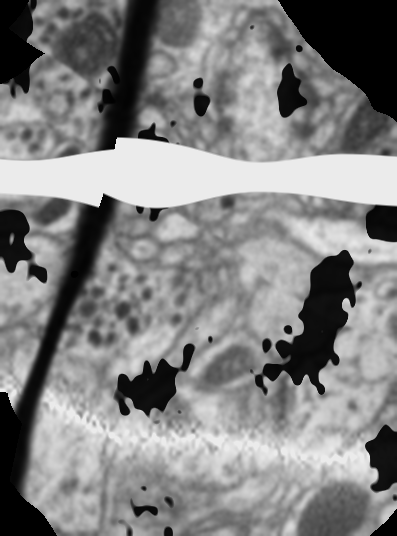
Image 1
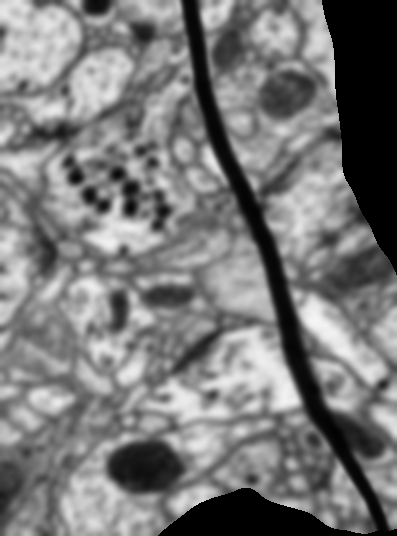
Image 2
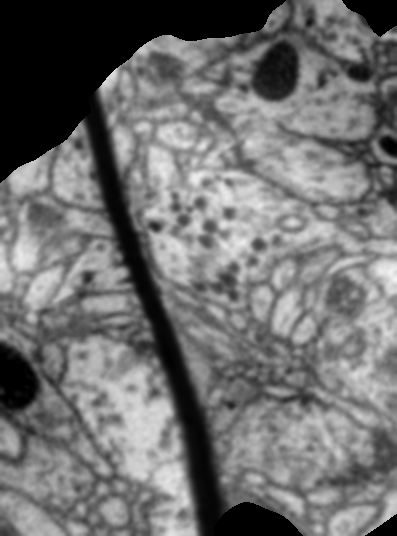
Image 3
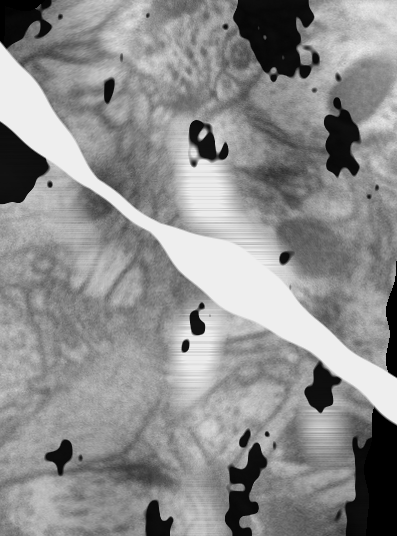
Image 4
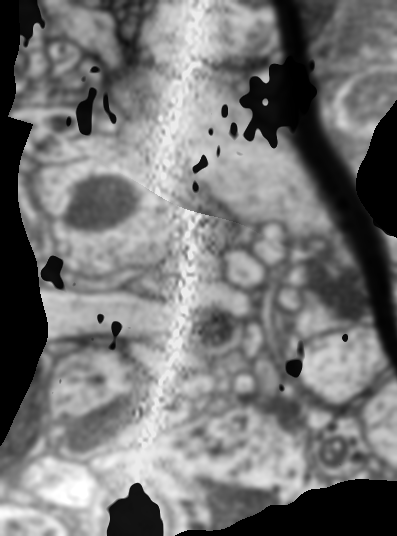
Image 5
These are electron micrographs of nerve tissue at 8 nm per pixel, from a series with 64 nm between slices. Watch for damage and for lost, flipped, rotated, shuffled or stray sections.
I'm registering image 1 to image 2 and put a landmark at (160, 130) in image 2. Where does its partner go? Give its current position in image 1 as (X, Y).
(108, 251)

